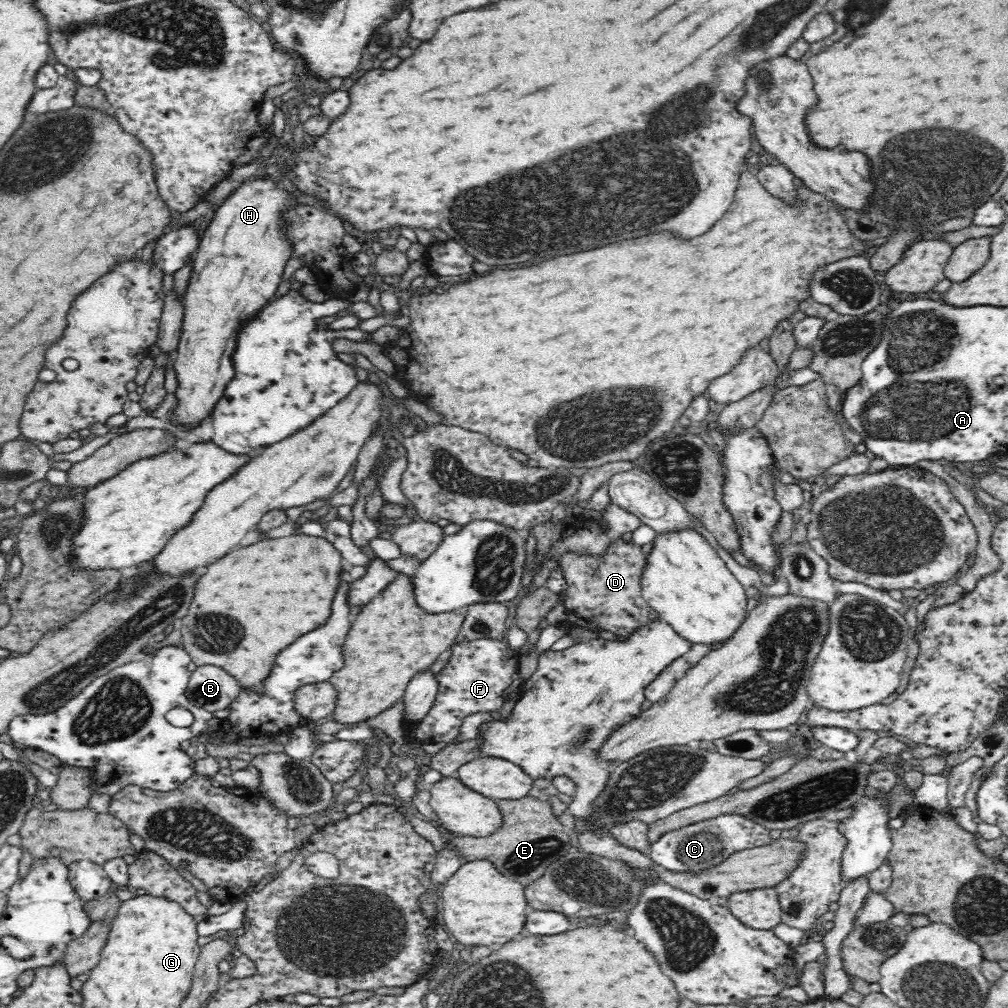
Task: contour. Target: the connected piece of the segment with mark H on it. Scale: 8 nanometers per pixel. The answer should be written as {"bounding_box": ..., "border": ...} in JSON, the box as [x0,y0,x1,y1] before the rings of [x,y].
{"bounding_box":[167,178,296,432],"border":[[[270,178],[246,181],[220,204],[204,232],[204,238],[200,240],[183,300],[185,311],[181,337],[172,360],[172,369],[178,381],[177,390],[173,393],[177,403],[167,418],[186,432],[194,432],[202,426],[202,421],[210,416],[214,405],[223,397],[224,389],[235,375],[231,358],[237,347],[241,326],[265,307],[282,282],[282,272],[287,260],[293,256],[293,246],[290,245],[289,236],[282,232],[281,215],[292,204],[296,204],[296,198],[290,192],[280,190]]]}

